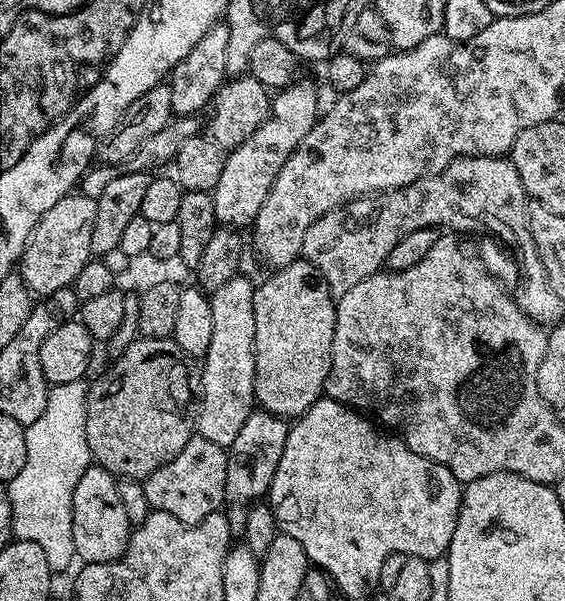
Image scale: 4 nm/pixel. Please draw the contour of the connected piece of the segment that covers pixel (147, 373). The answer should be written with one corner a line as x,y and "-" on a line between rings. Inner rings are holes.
139,336
132,344
129,344
128,350
123,355
113,359
112,365
114,367
107,374
100,375
94,383
91,381
86,391
86,435
88,436
90,456
97,465
103,466
108,473
117,476
119,479
145,480
148,476
152,476
152,472
156,472
156,468
168,464
168,460
172,460
172,456
176,456
176,452
180,452
180,448
184,448
184,444
188,444
188,440
194,437
200,405
202,375
195,359
186,354
184,348
180,348
180,344
174,342
173,337
143,338

